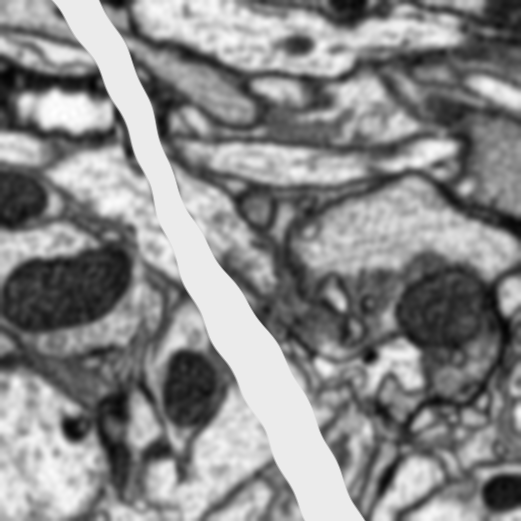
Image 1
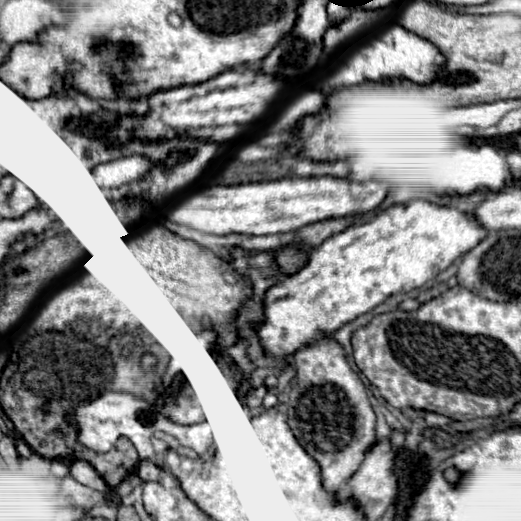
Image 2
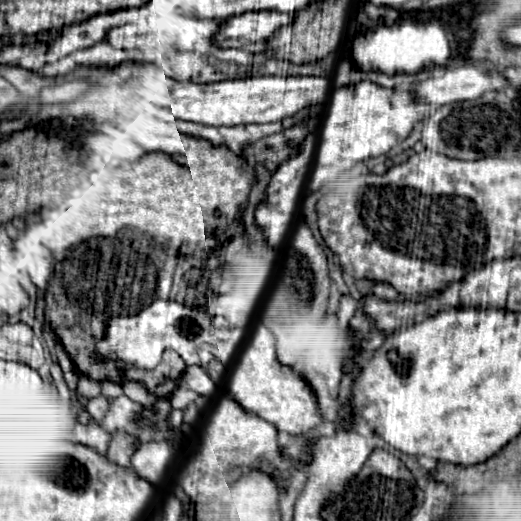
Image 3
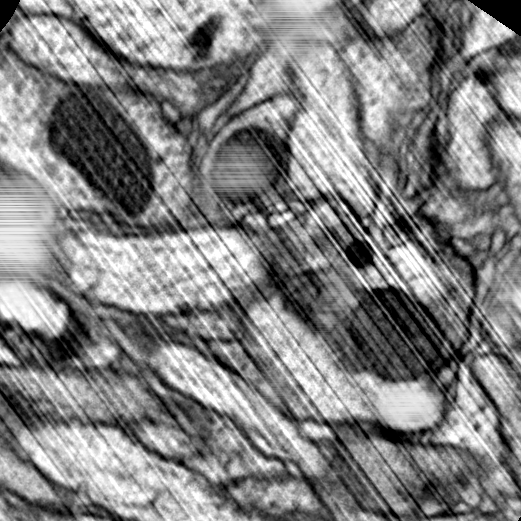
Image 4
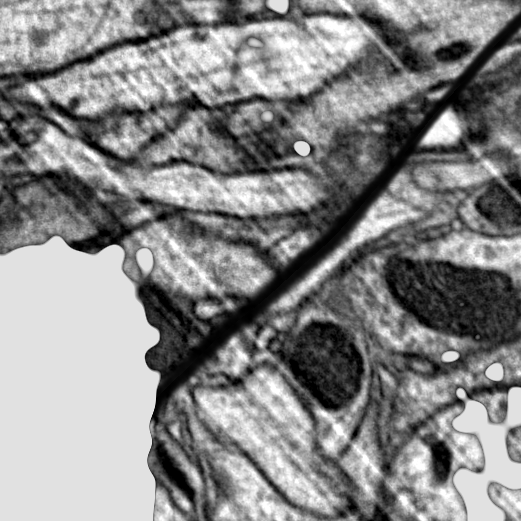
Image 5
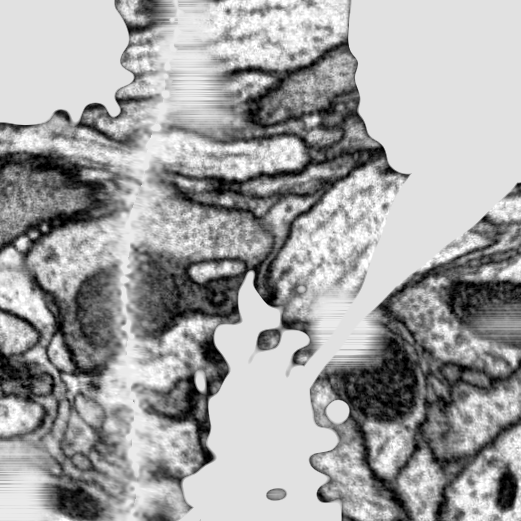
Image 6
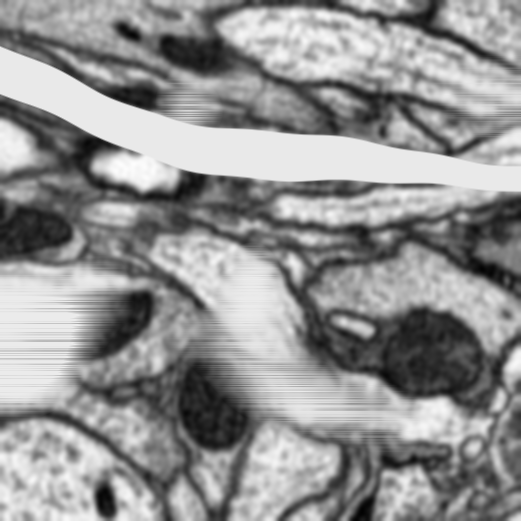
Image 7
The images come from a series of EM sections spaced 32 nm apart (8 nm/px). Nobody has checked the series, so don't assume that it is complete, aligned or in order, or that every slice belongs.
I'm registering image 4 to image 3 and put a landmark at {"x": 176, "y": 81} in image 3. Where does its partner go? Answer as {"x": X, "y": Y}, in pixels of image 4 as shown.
{"x": 246, "y": 431}

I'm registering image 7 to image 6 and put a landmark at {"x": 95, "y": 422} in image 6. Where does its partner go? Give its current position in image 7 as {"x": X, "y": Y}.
{"x": 467, "y": 460}

